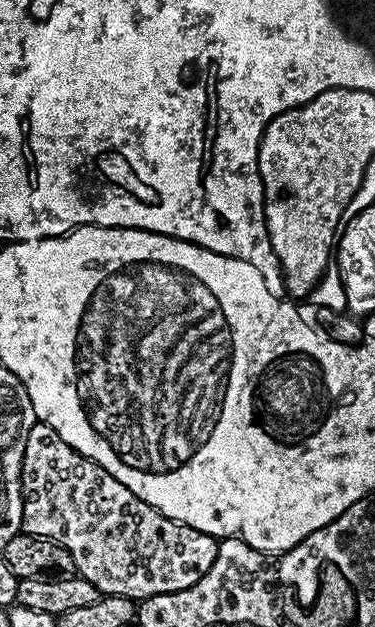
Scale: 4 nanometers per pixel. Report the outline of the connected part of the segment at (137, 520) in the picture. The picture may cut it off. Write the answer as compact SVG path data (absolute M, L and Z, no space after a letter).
M37 422L26 436L26 452L22 464L20 484L24 487L23 533L42 536L62 544L70 556L74 556L76 574L90 580L101 595L117 594L123 598L143 600L166 592L178 592L190 588L210 572L218 556L217 539L206 532L175 522L146 504L126 484L114 480L110 472L96 462L83 458L77 450L70 448L54 428Z

